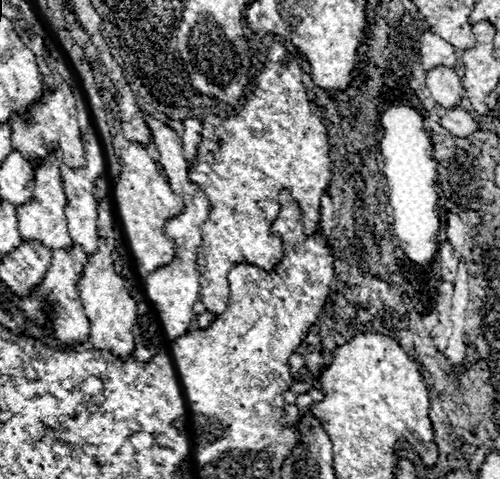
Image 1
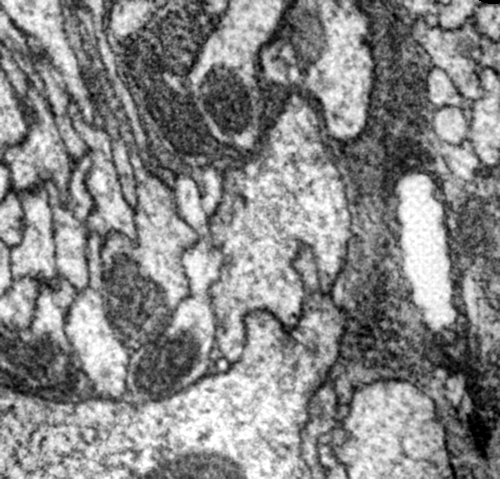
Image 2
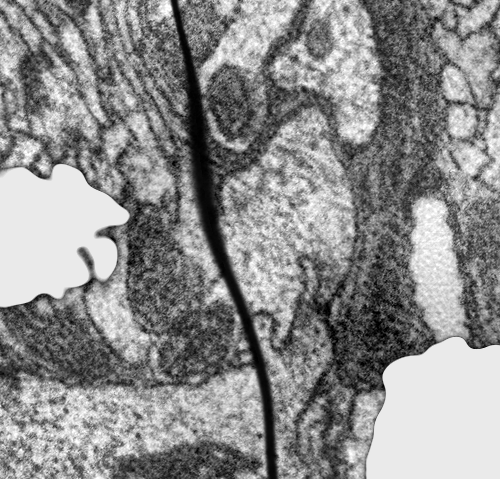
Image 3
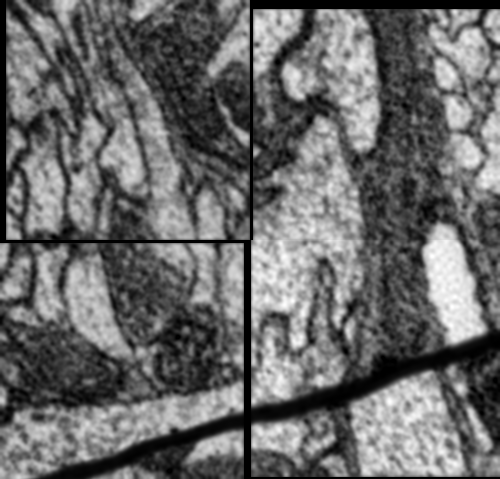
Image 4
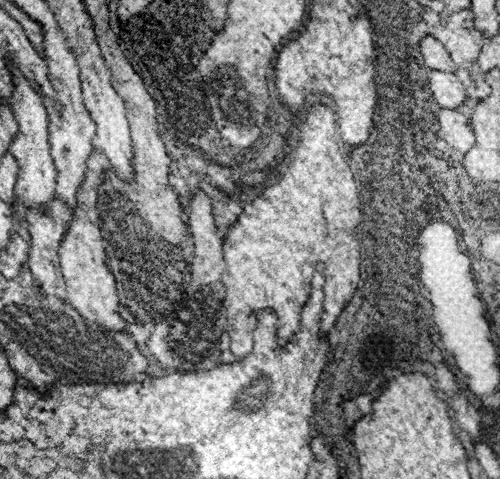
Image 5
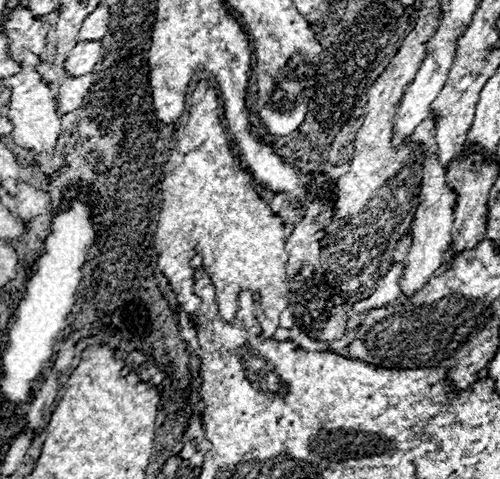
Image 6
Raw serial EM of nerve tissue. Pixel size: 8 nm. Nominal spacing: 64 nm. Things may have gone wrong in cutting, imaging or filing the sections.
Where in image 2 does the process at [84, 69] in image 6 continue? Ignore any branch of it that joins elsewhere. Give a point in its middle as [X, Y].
[449, 123]

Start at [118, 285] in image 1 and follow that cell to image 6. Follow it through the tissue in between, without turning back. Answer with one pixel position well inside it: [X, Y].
[431, 223]

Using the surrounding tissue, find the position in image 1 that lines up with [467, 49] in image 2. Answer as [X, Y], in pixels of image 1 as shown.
[456, 6]

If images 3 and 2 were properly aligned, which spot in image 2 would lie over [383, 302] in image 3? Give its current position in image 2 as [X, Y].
[381, 302]

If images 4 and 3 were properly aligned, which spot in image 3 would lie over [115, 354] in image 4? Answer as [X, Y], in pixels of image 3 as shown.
[127, 340]

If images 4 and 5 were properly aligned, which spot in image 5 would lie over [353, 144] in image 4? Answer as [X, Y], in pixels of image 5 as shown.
[348, 126]

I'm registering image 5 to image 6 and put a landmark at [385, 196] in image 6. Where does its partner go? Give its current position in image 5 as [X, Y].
[128, 213]

